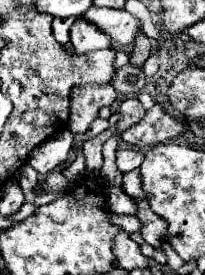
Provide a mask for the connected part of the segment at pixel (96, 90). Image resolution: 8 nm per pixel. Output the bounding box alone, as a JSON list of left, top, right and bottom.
[66,84,116,134]

